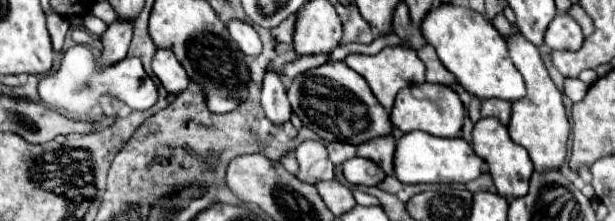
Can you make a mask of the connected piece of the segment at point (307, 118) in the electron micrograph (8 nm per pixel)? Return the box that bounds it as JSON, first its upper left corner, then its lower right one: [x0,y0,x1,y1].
[287,62,399,146]

